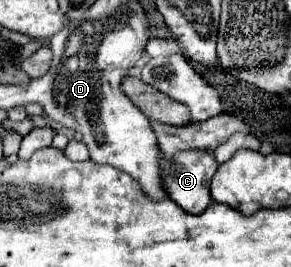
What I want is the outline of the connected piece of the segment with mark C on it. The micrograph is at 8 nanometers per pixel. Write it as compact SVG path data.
M178 151L170 159L160 157L158 161L162 171L162 187L172 201L176 201L184 211L200 215L212 201L210 197L210 179L218 169L212 151Z

